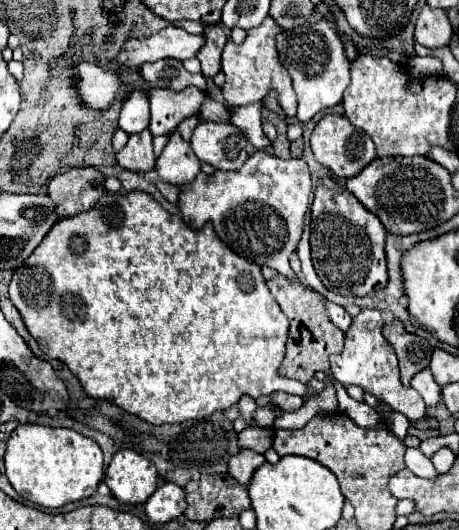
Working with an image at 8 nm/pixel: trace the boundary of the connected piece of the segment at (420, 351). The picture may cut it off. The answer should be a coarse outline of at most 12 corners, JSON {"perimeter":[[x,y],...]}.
{"perimeter":[[399,319],[383,327],[383,337],[399,359],[401,383],[429,367],[431,345],[407,333]]}

